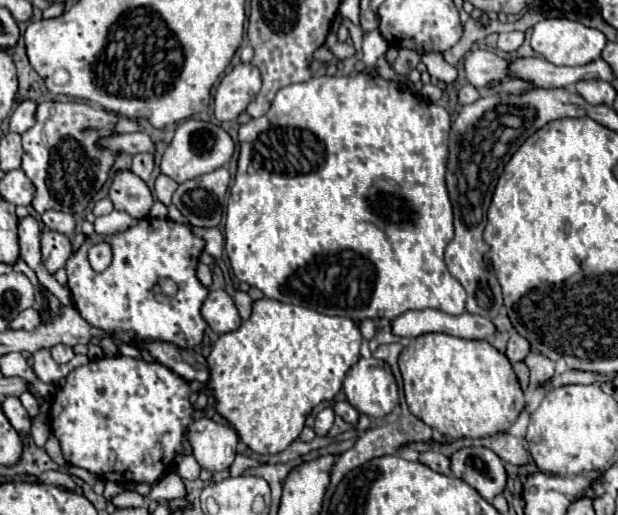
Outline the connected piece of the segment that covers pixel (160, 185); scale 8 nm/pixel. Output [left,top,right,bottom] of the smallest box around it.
[155,173,177,205]

